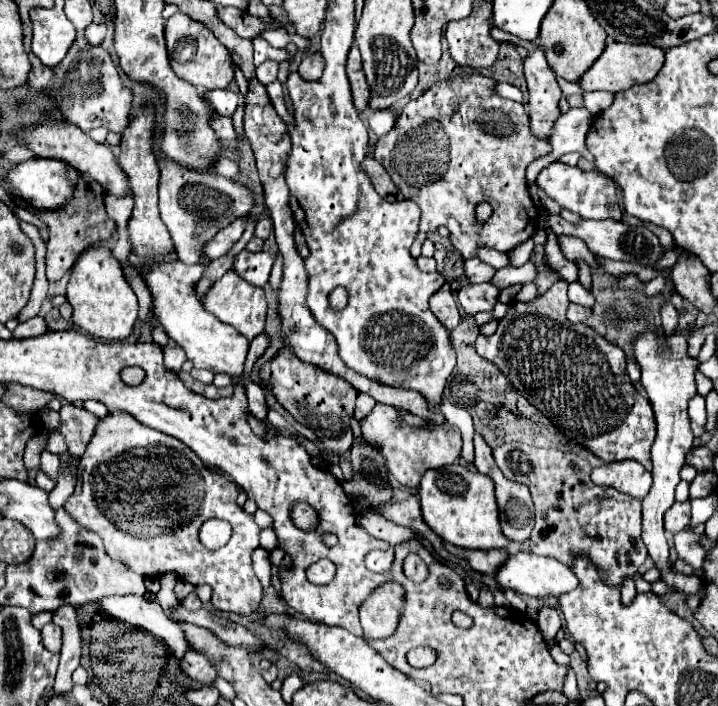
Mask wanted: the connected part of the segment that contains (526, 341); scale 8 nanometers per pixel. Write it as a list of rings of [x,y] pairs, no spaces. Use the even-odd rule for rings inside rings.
[[[558,280],[546,294],[540,296],[540,300],[514,302],[506,314],[506,318],[512,320],[512,328],[498,328],[492,336],[478,336],[476,350],[482,358],[494,362],[514,384],[514,388],[518,388],[528,402],[544,412],[544,416],[548,416],[560,428],[560,432],[578,444],[584,444],[602,462],[630,458],[650,470],[652,462],[648,452],[656,436],[652,406],[646,398],[638,396],[630,384],[624,352],[618,346],[606,342],[592,328],[574,324],[566,318],[566,308],[570,304],[566,290],[568,282]]]

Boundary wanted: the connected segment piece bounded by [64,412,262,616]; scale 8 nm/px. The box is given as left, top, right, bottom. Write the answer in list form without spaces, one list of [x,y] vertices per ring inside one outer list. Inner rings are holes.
[[[112,412],[98,422],[92,440],[86,446],[86,452],[80,458],[78,480],[80,488],[74,488],[72,496],[64,504],[64,510],[78,524],[102,538],[108,556],[120,560],[124,566],[142,576],[164,576],[166,572],[174,572],[182,582],[208,584],[212,588],[212,604],[220,612],[250,616],[258,610],[262,586],[252,570],[250,556],[260,546],[260,528],[256,526],[254,518],[236,504],[238,486],[226,480],[220,472],[206,468],[186,444],[168,434],[152,430],[138,420],[132,420],[132,416],[126,412]],[[208,518],[222,518],[232,524],[232,538],[220,550],[210,550],[200,544],[198,532]]]

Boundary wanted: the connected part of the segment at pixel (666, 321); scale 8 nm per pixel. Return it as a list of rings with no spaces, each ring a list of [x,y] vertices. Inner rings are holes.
[[[664,304],[660,308],[662,314],[662,334],[664,336],[674,336],[676,334],[676,326],[678,326],[678,312],[672,304]]]

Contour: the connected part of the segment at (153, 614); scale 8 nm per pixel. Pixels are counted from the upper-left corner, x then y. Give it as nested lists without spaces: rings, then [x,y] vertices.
[[[104,596],[96,600],[96,604],[114,620],[120,620],[130,626],[138,626],[154,636],[160,636],[176,658],[182,658],[182,654],[190,648],[178,624],[174,624],[162,612],[156,600],[150,602],[140,596]]]

